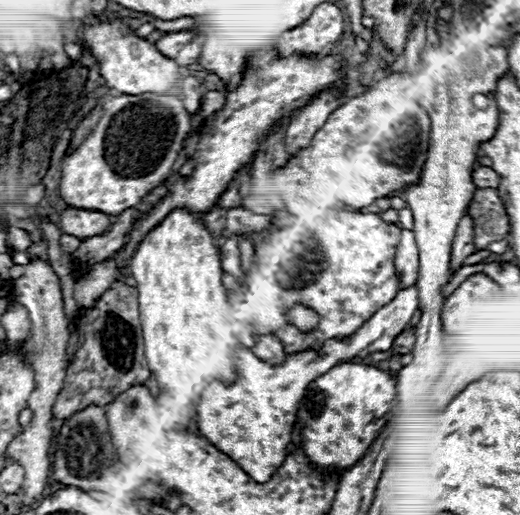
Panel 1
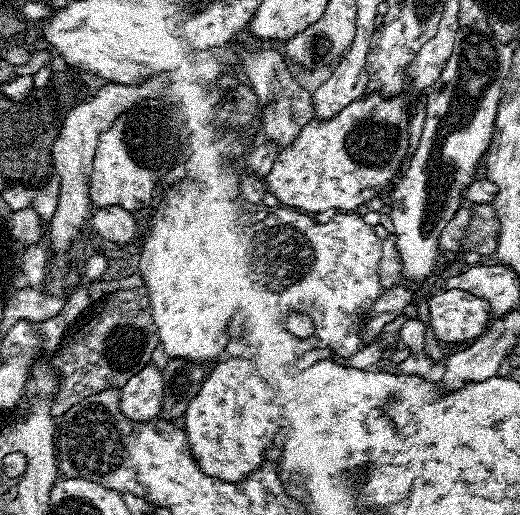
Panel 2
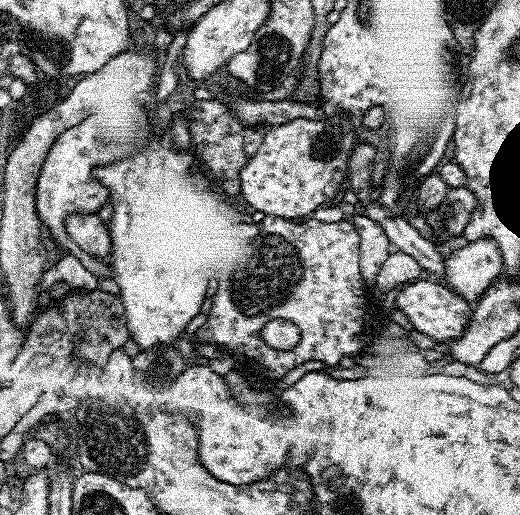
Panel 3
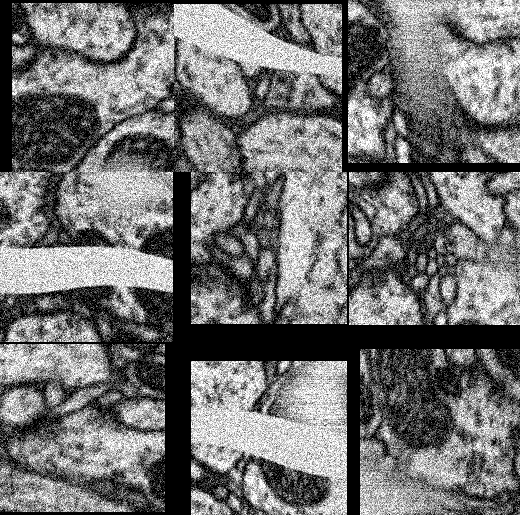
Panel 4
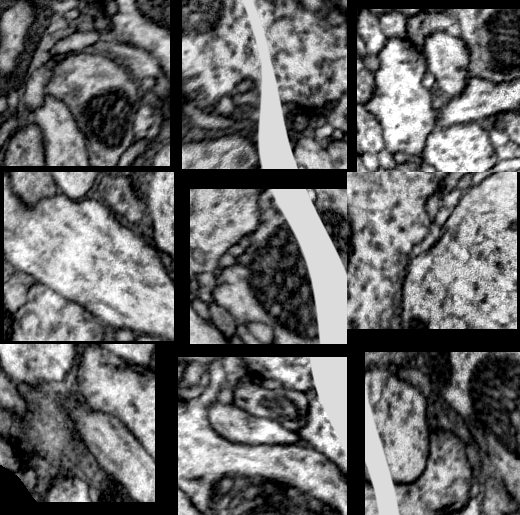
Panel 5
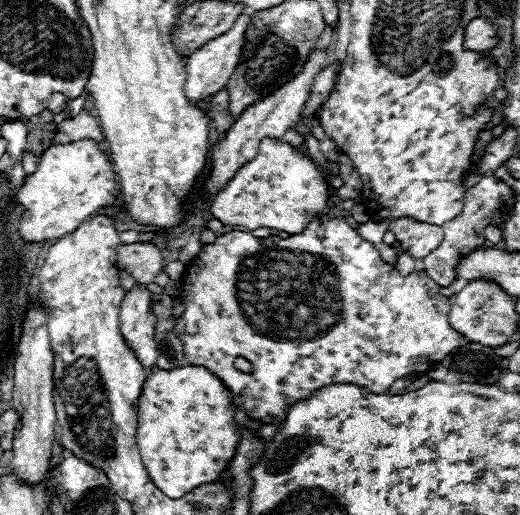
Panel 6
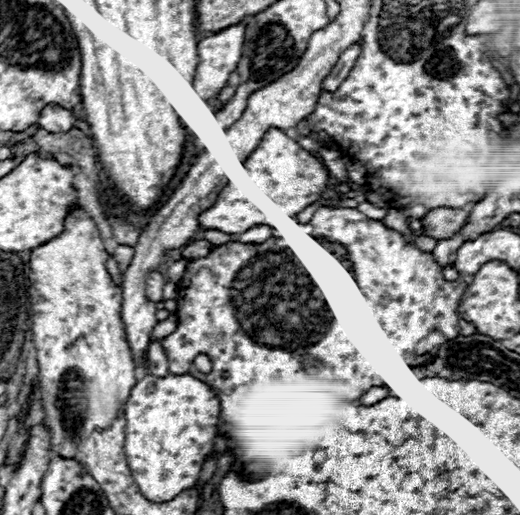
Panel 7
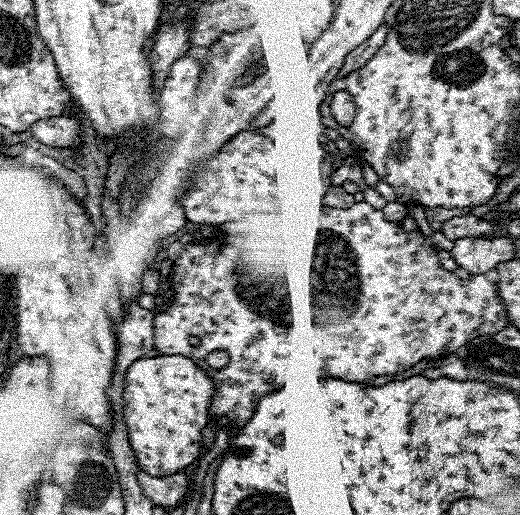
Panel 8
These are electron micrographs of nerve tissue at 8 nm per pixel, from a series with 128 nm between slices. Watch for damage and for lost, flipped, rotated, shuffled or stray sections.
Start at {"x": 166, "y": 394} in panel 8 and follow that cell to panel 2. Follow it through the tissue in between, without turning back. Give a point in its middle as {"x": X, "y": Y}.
{"x": 228, "y": 424}

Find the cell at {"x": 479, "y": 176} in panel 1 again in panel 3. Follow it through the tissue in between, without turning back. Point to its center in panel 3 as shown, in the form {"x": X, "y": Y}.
{"x": 454, "y": 175}

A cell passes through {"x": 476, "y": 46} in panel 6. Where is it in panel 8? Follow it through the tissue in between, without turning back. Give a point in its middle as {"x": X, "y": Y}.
{"x": 515, "y": 1}

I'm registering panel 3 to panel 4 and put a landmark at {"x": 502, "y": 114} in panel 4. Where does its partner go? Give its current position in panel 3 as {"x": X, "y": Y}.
{"x": 34, "y": 205}

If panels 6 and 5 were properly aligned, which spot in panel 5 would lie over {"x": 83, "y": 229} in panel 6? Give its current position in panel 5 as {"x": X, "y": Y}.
{"x": 71, "y": 355}

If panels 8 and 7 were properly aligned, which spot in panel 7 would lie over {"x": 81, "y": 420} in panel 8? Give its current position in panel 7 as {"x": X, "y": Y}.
{"x": 78, "y": 439}

